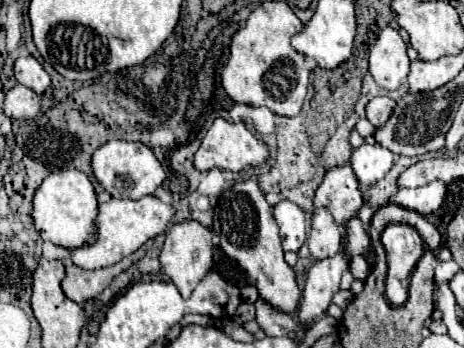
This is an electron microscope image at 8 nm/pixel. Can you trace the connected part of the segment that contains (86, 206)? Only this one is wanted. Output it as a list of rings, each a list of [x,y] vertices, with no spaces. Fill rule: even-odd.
[[[74,168],[48,174],[34,192],[34,202],[32,202],[34,226],[40,232],[42,240],[48,240],[56,246],[74,248],[84,242],[92,244],[96,212],[98,212],[98,202],[94,186],[86,174]]]

